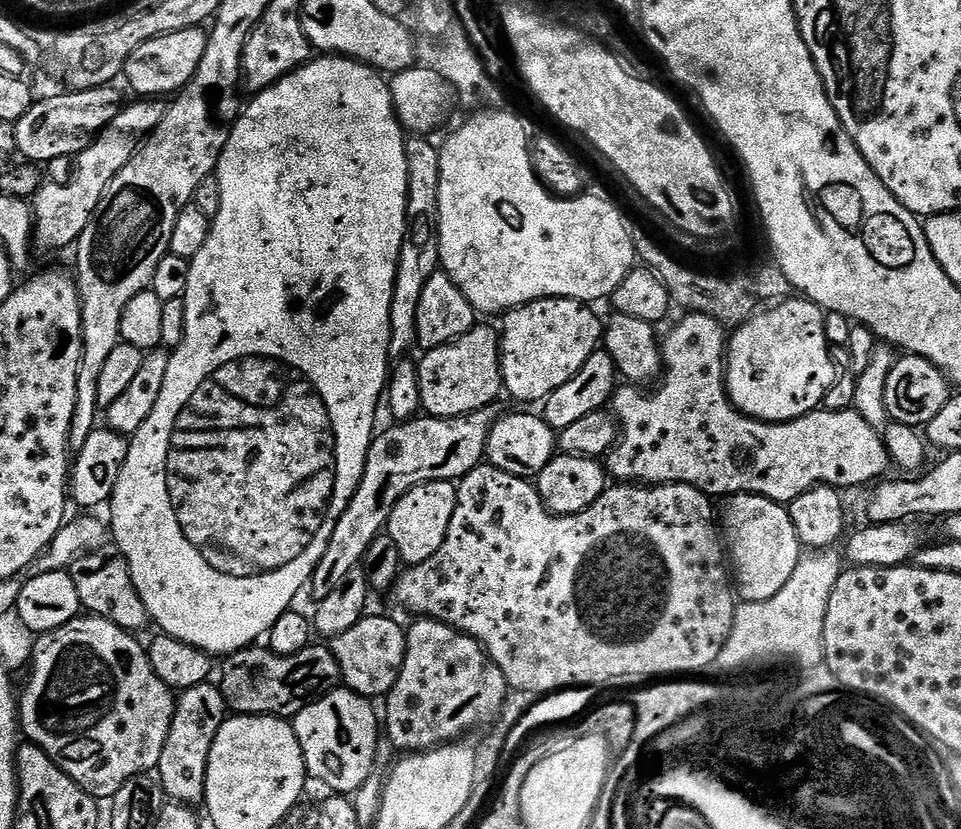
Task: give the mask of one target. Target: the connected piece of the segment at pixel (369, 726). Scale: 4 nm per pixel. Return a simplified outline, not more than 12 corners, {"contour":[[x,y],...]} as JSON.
{"contour":[[341,686],[294,718],[308,775],[332,794],[370,777],[382,724]]}

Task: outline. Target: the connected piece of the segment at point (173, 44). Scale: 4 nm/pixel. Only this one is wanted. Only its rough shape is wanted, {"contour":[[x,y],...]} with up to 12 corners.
{"contour":[[178,30],[138,46],[122,73],[140,98],[179,93],[208,32]]}

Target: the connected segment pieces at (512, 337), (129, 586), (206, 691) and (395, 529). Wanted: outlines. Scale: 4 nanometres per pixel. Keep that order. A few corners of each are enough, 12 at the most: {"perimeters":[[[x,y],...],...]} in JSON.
{"perimeters":[[[536,300],[499,329],[503,391],[548,399],[602,344],[582,300]],[[115,546],[70,569],[80,607],[139,633],[150,617]],[[215,683],[185,688],[155,769],[169,801],[203,805],[225,719]],[[451,480],[411,488],[386,534],[405,565],[438,554],[454,518]]]}

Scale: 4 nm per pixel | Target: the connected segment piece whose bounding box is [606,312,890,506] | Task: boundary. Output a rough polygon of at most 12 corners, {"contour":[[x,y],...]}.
{"contour":[[725,326],[663,337],[653,392],[620,386],[613,481],[787,506],[871,485],[854,410],[784,424],[728,396]]}

